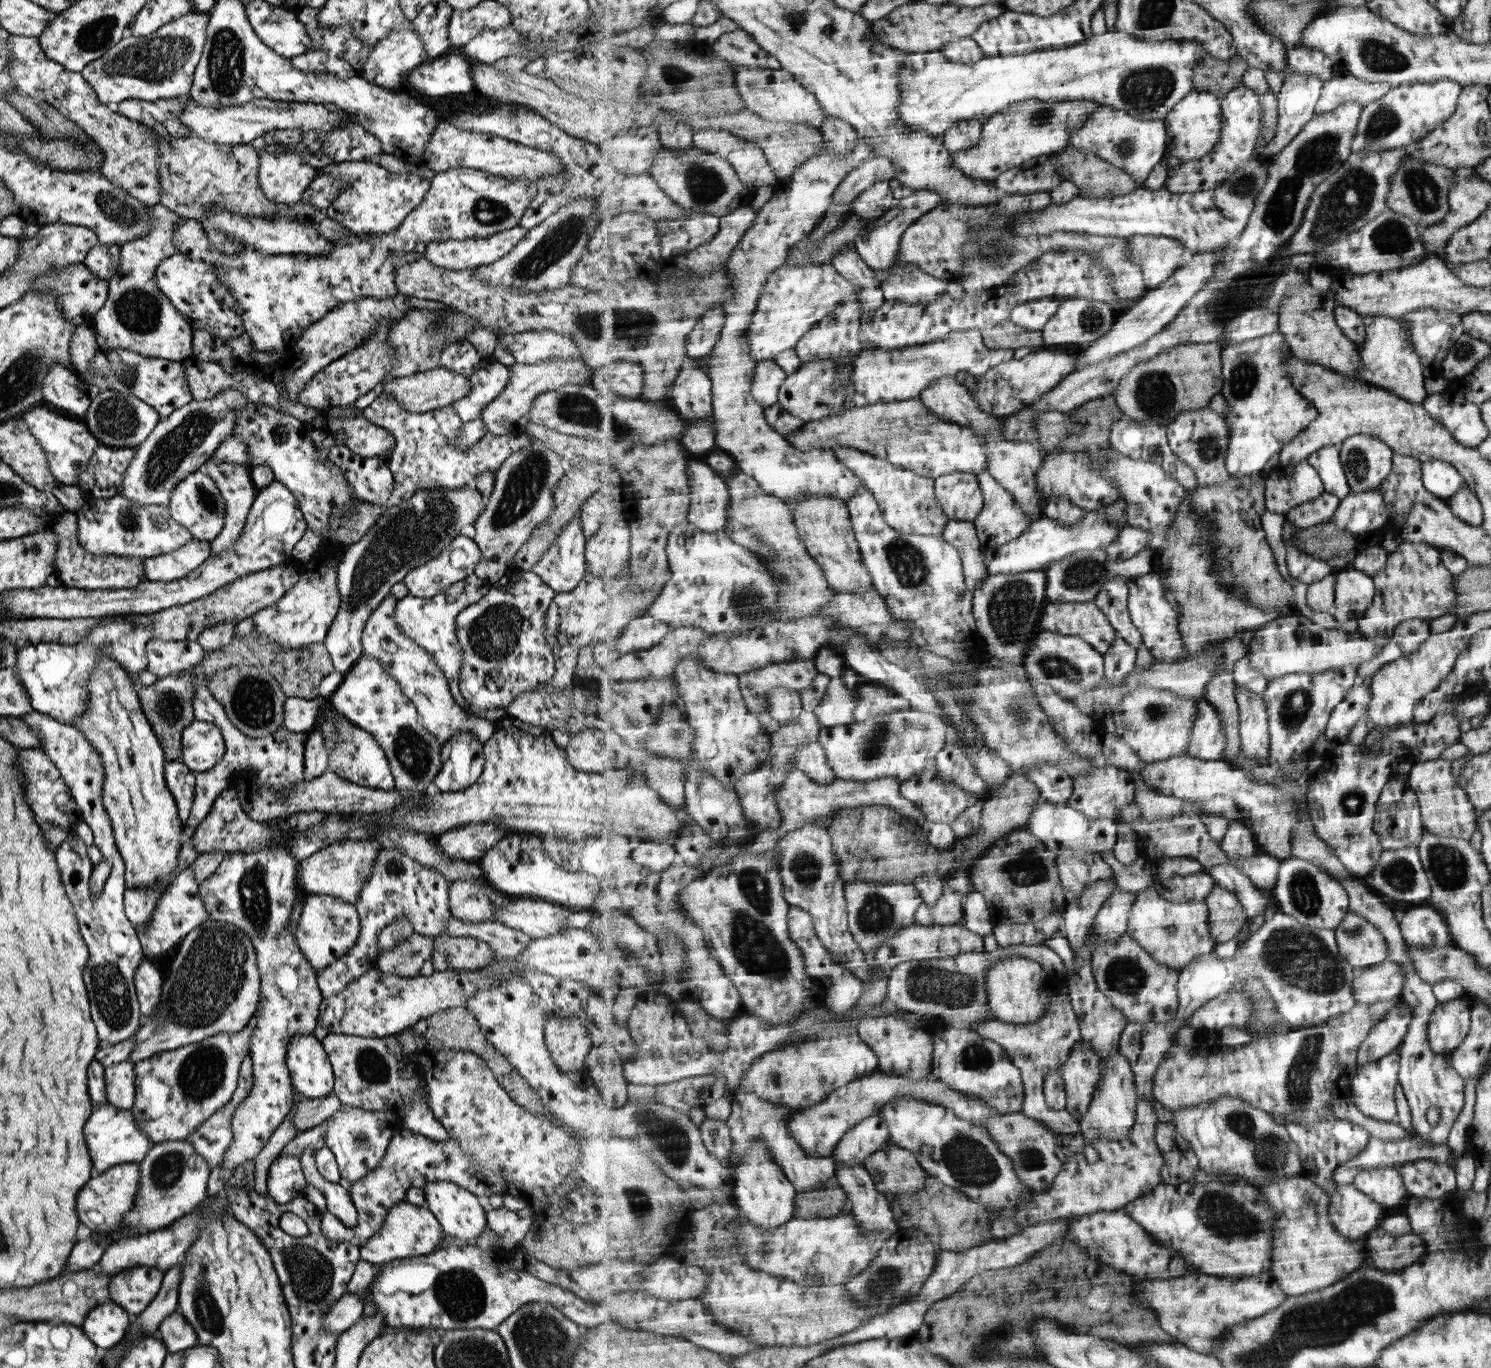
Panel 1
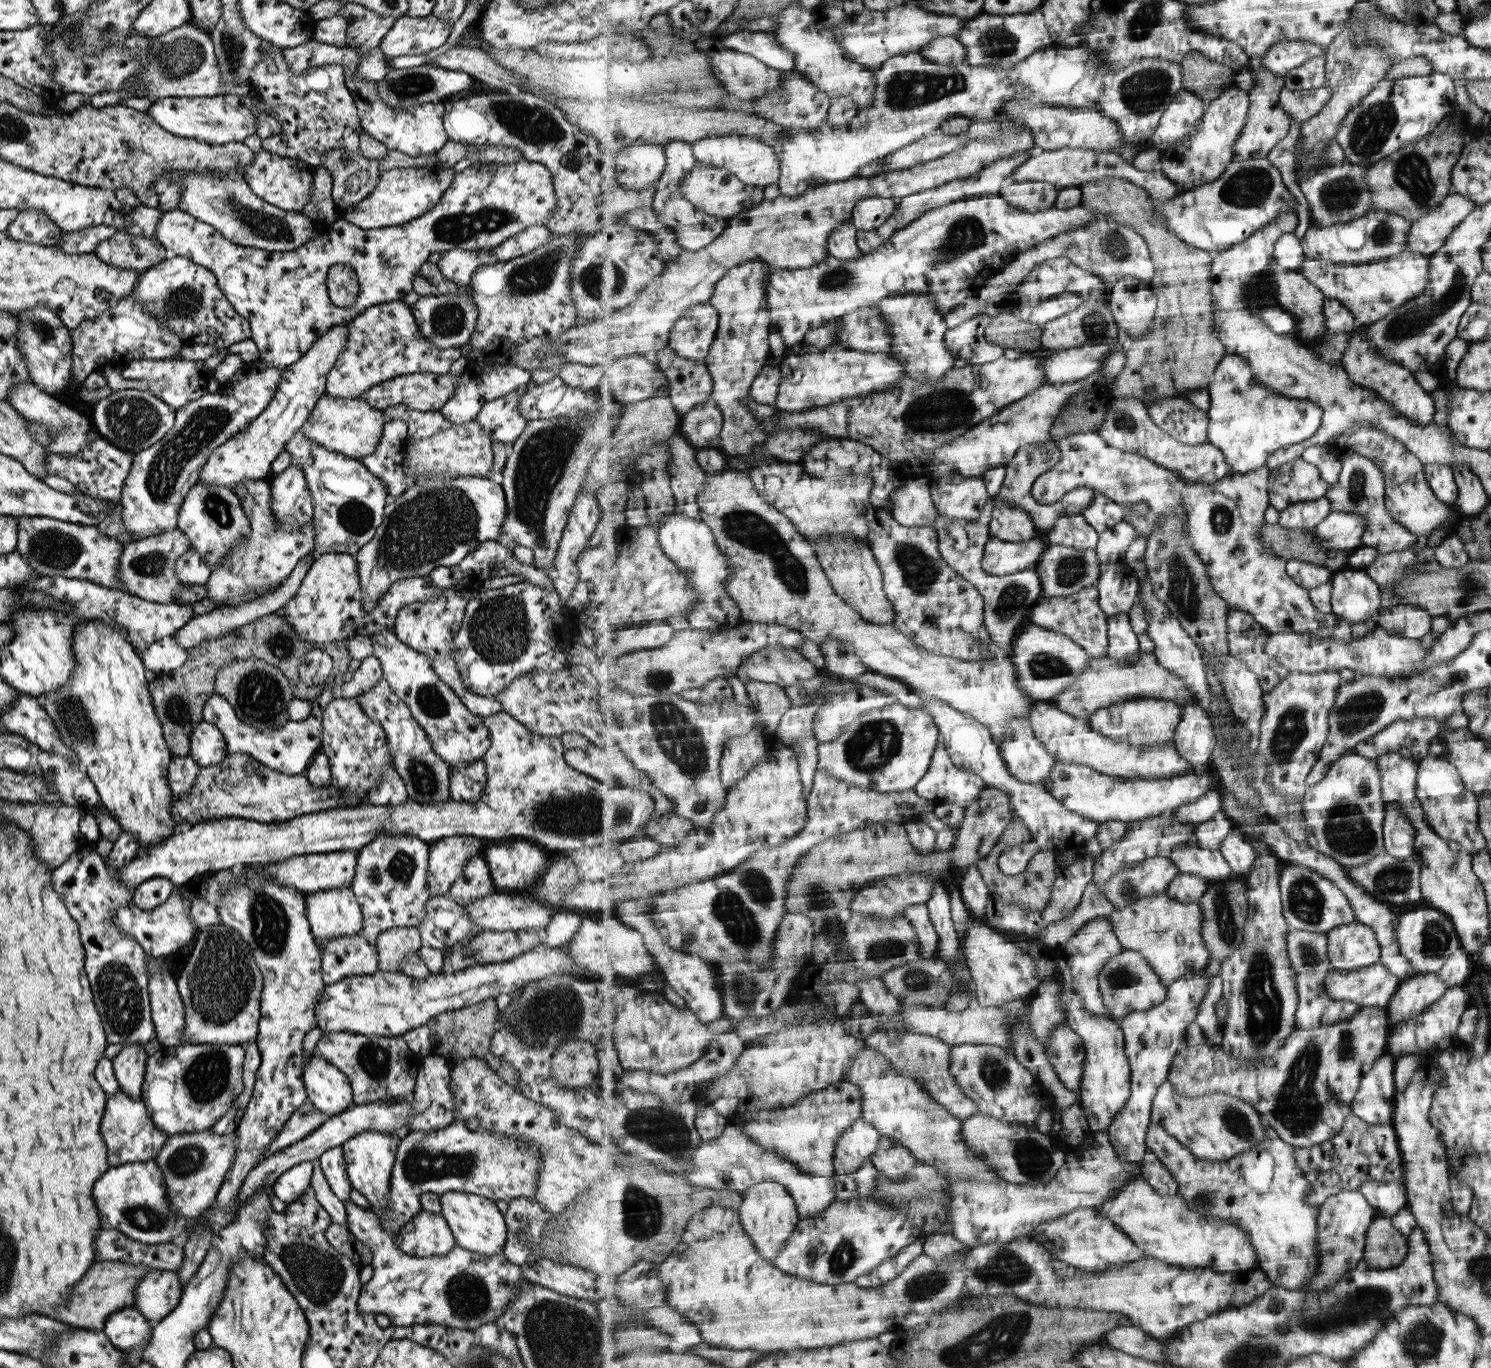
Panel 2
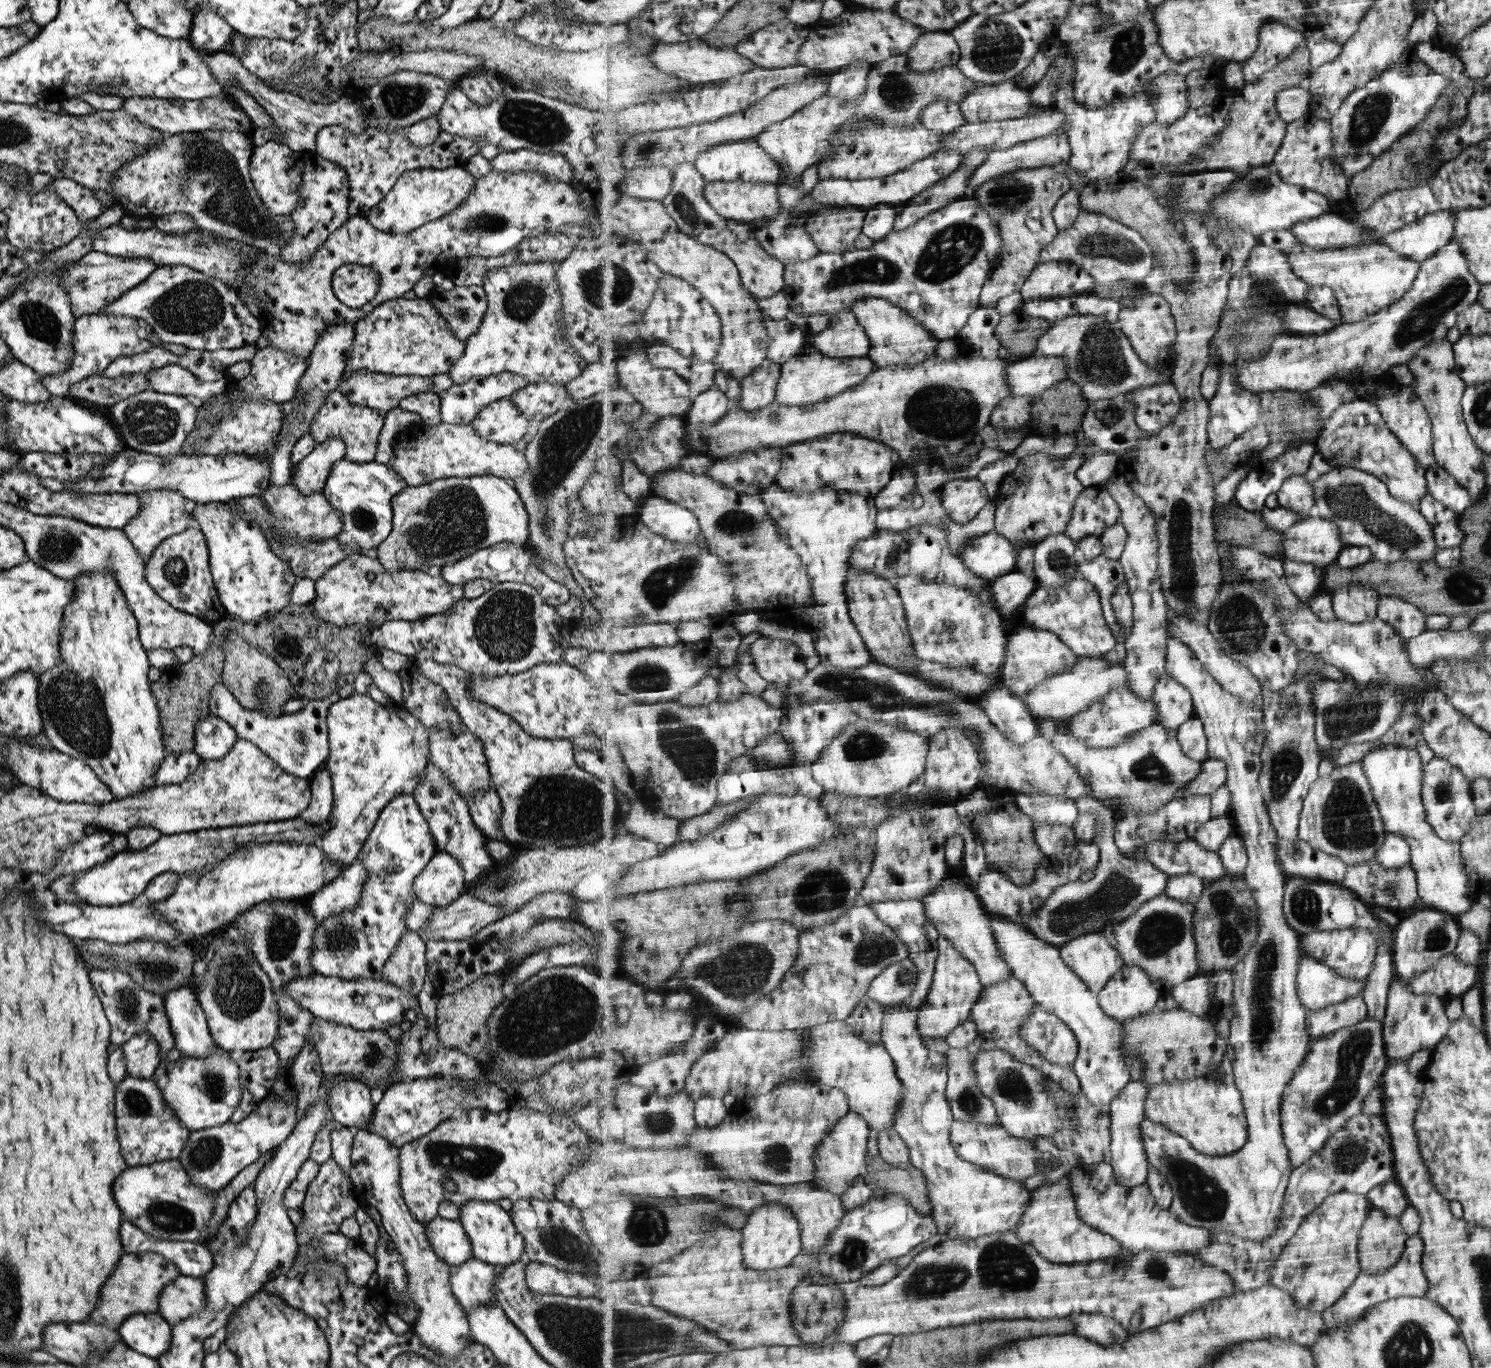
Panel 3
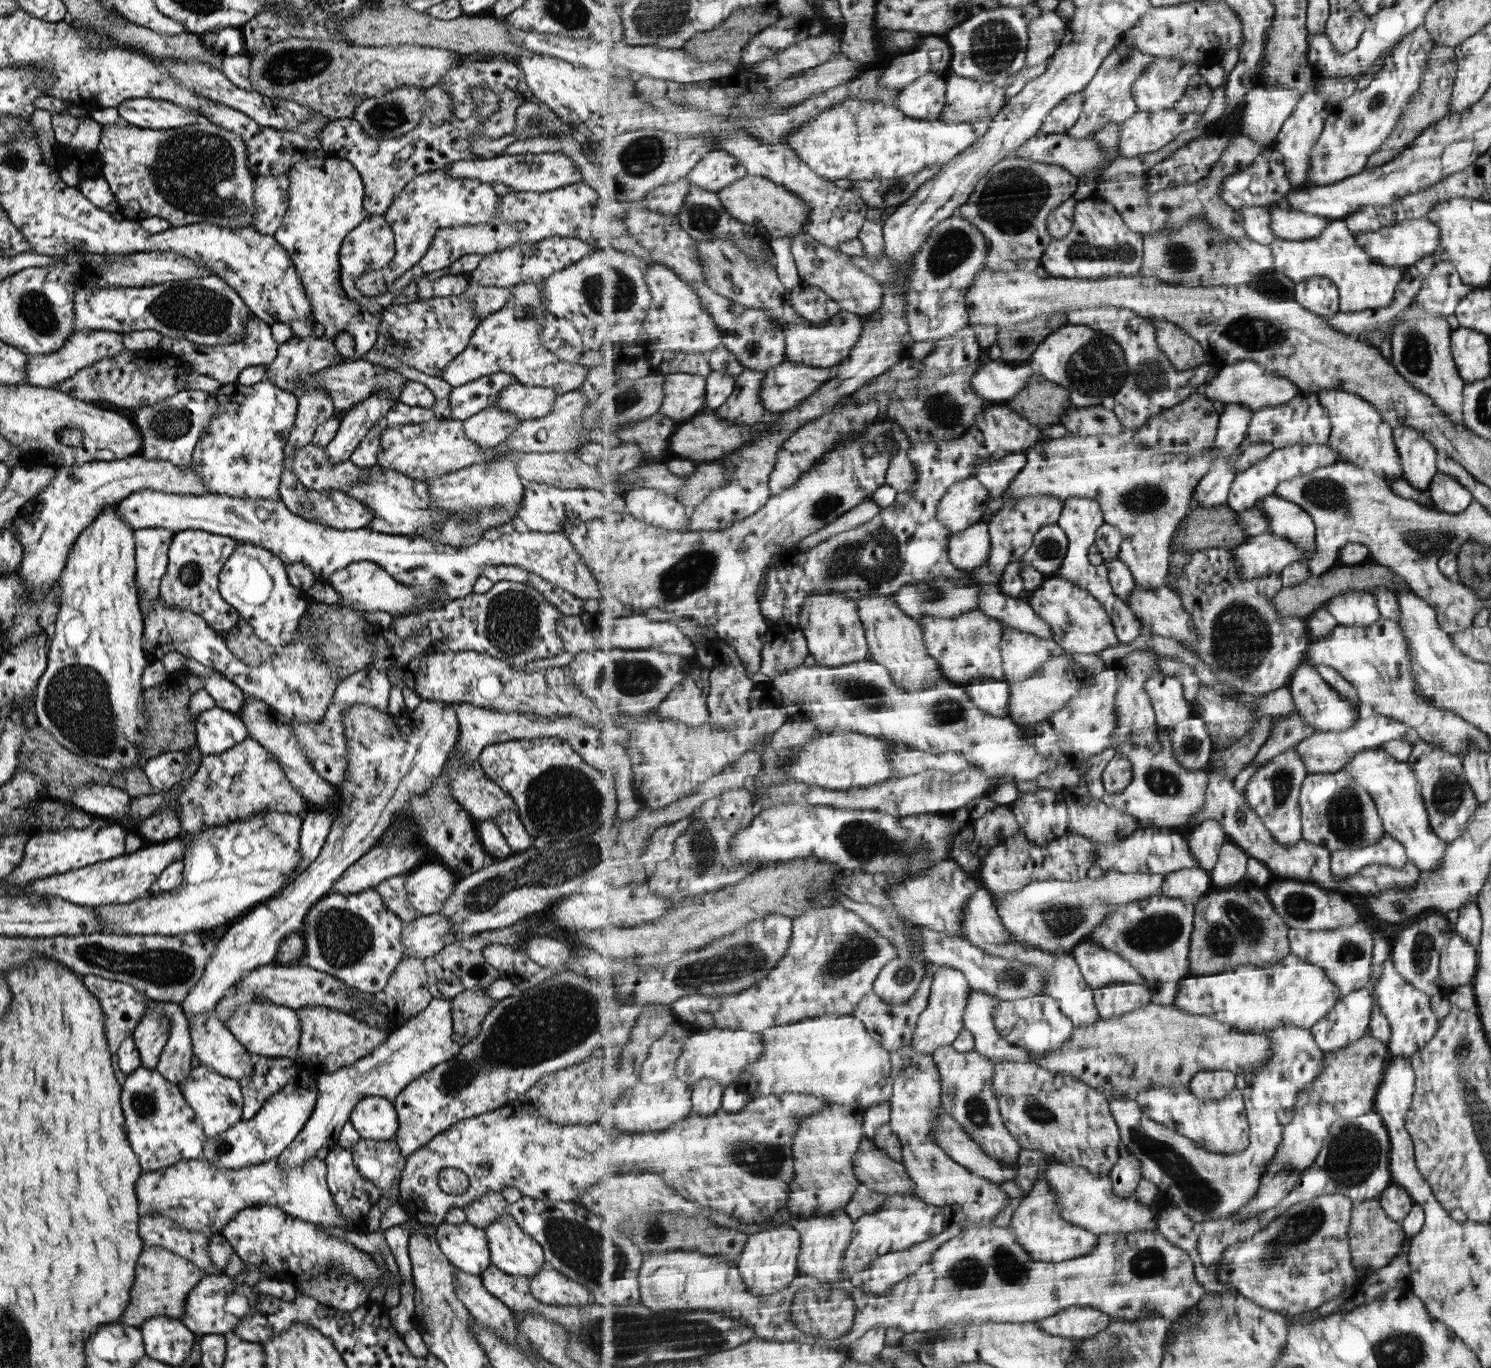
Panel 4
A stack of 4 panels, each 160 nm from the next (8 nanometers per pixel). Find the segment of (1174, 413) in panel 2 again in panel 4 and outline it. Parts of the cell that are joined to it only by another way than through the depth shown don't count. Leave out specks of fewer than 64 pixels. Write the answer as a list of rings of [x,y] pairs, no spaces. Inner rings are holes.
[[[1103,305],[1067,311],[1065,315],[1071,325],[1087,325],[1111,335],[1126,352],[1130,376],[1123,388],[1113,397],[1113,409],[1123,426],[1129,429],[1137,430],[1150,418],[1162,416],[1165,410],[1186,401],[1199,385],[1204,384],[1211,368],[1219,370],[1222,367],[1216,359],[1206,356],[1203,364],[1191,370],[1177,370],[1169,357],[1158,347],[1152,319],[1138,315],[1133,309]]]

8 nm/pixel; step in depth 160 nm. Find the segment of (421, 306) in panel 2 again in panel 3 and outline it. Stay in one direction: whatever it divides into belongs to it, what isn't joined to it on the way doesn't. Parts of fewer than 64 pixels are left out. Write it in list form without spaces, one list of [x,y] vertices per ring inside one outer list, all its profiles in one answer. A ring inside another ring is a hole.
[[[454,286],[448,291],[433,288],[424,298],[437,309],[447,328],[461,341],[479,326],[487,306],[480,286]]]

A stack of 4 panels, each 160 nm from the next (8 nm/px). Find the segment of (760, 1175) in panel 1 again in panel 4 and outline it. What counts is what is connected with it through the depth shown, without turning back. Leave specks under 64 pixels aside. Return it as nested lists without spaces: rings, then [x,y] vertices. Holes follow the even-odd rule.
[[[772,1223],[761,1228],[759,1234],[749,1235],[742,1257],[738,1260],[738,1267],[750,1291],[756,1295],[768,1295],[785,1290],[800,1270],[798,1256],[801,1248],[801,1235],[793,1226]]]

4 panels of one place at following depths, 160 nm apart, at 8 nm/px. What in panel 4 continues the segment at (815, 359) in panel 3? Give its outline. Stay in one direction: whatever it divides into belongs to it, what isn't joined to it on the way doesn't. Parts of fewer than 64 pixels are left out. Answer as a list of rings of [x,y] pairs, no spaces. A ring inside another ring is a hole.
[[[789,360],[770,368],[760,392],[766,410],[784,413],[799,406],[832,380],[834,369]]]

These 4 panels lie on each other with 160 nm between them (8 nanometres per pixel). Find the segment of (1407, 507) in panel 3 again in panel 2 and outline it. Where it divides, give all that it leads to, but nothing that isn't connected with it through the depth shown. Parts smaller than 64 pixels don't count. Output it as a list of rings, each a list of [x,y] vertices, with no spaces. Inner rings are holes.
[[[1353,453],[1348,459],[1343,460],[1343,470],[1339,483],[1330,487],[1326,497],[1331,500],[1332,512],[1347,512],[1347,514],[1361,514],[1365,516],[1368,527],[1365,535],[1361,535],[1363,547],[1373,547],[1379,555],[1387,555],[1395,552],[1405,552],[1411,546],[1417,546],[1424,540],[1409,532],[1406,526],[1395,521],[1391,512],[1387,511],[1386,494],[1387,484],[1383,470],[1370,458],[1359,453]]]

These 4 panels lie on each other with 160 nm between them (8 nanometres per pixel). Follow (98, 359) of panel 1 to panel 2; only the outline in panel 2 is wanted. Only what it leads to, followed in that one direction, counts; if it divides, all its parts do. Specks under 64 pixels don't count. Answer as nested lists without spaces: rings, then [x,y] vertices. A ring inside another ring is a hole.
[[[225,349],[207,357],[205,360],[188,361],[187,359],[141,359],[132,360],[124,365],[119,365],[120,375],[127,380],[142,380],[146,382],[148,391],[159,400],[162,400],[171,410],[177,410],[184,404],[204,395],[206,384],[211,380],[210,374],[213,368],[227,356]]]

